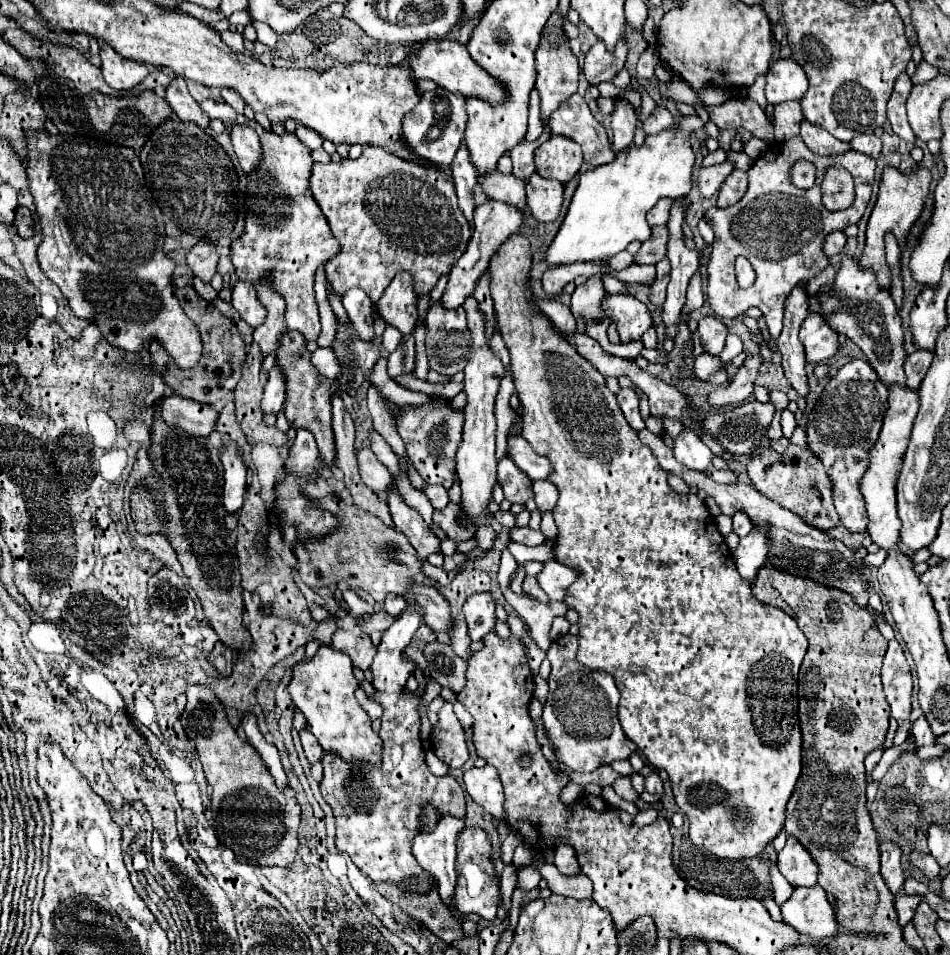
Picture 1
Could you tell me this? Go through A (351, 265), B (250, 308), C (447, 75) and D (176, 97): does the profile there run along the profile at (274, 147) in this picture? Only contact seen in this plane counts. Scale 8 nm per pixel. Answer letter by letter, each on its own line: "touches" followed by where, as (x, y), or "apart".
A: touches (323, 215)
B: touches (246, 280)
C: apart
D: touches (203, 110)

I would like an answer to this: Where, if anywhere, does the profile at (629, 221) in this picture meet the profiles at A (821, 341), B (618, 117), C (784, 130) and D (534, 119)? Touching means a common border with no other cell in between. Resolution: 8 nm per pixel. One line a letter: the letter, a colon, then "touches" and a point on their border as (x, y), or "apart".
A: apart
B: touches (624, 149)
C: apart
D: apart

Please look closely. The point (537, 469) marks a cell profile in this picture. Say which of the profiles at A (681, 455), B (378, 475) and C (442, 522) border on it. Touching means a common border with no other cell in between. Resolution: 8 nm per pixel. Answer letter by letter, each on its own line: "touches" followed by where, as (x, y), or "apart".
A: apart
B: apart
C: apart

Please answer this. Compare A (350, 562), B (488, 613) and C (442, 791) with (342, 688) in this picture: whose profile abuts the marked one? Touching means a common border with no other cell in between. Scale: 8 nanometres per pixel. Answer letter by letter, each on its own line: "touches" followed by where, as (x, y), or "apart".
A: apart
B: apart
C: touches (381, 756)

